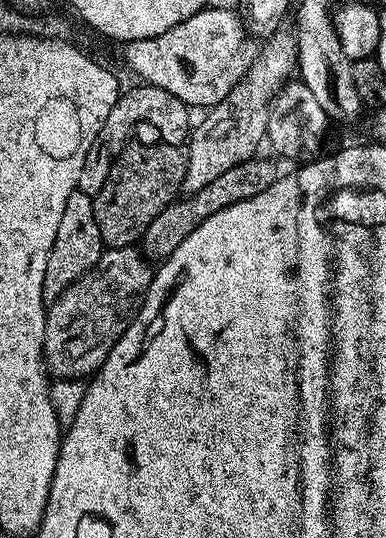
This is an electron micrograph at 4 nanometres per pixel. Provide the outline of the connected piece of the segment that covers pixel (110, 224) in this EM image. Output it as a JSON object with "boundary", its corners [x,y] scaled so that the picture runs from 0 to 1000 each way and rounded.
{"boundary":[[[422,262],[352,264],[334,264],[332,271],[316,277],[316,284],[301,294],[275,329],[275,344],[264,344],[264,351],[254,351],[254,359],[238,364],[244,411],[254,411],[254,433],[264,441],[272,461],[337,459],[355,448],[370,446],[389,411],[399,411],[399,403],[409,403],[420,388],[430,388],[448,377],[469,361],[477,344],[487,284],[474,271],[453,273]]]}

